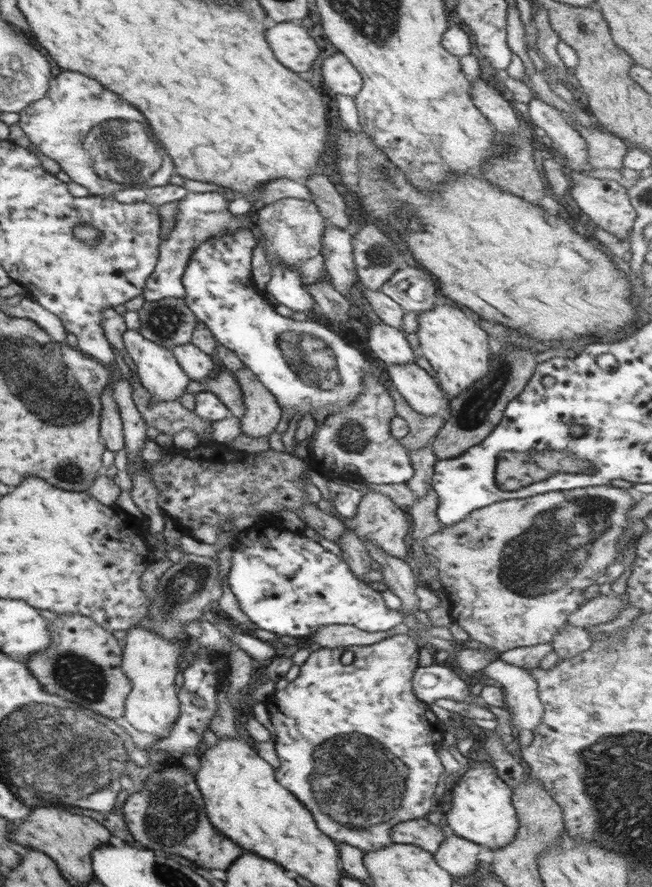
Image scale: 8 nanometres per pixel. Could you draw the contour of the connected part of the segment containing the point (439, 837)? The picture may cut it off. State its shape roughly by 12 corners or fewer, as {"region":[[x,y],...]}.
{"region":[[422,817],[391,828],[396,844],[413,844],[434,854],[447,828]]}

